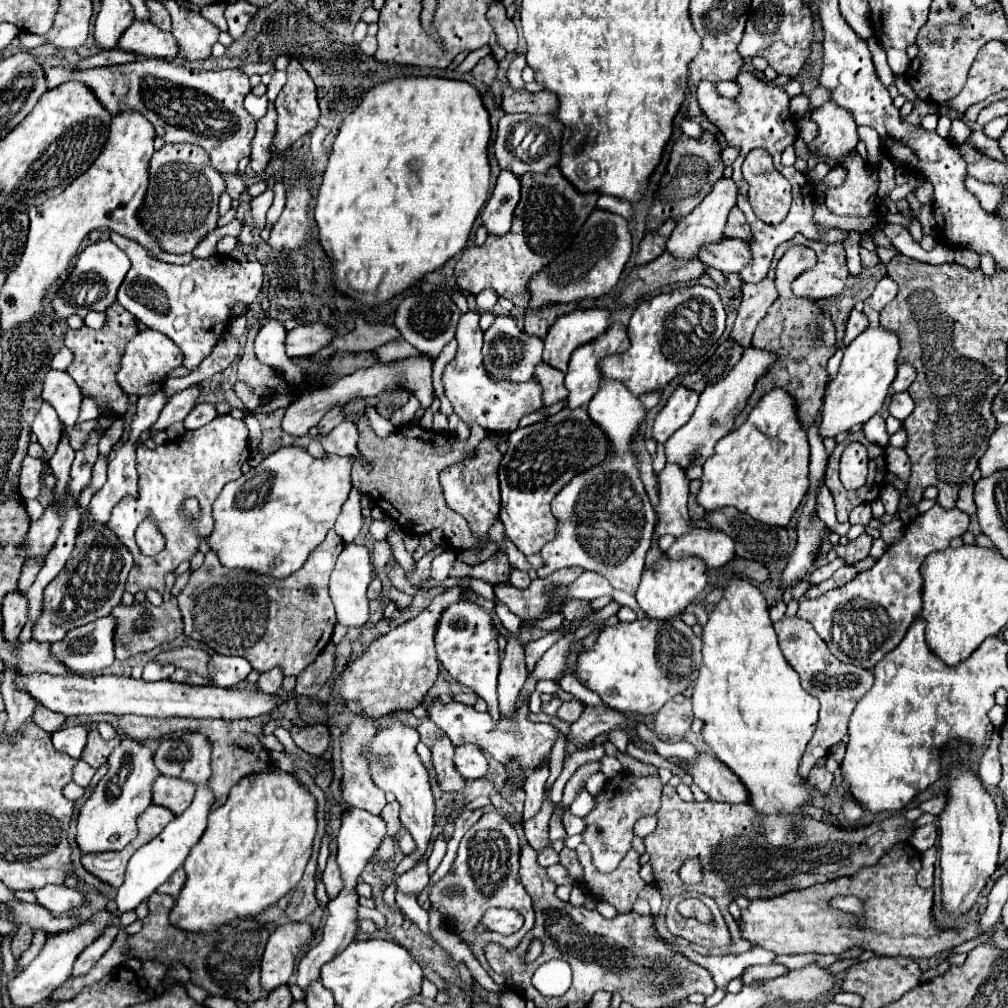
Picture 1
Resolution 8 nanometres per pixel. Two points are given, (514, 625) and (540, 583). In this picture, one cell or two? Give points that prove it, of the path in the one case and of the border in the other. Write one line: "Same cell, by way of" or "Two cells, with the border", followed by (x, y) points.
Two cells, with the border (496, 598), (499, 599), (503, 604), (507, 605), (509, 607), (509, 610), (511, 610), (511, 612), (515, 614), (515, 616), (518, 616), (523, 622)

